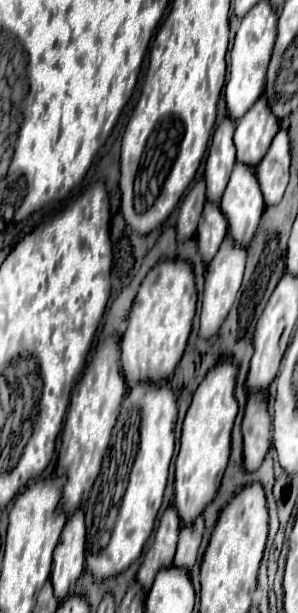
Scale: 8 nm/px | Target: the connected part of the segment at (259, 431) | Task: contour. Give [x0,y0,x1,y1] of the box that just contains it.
[243,394,271,472]

